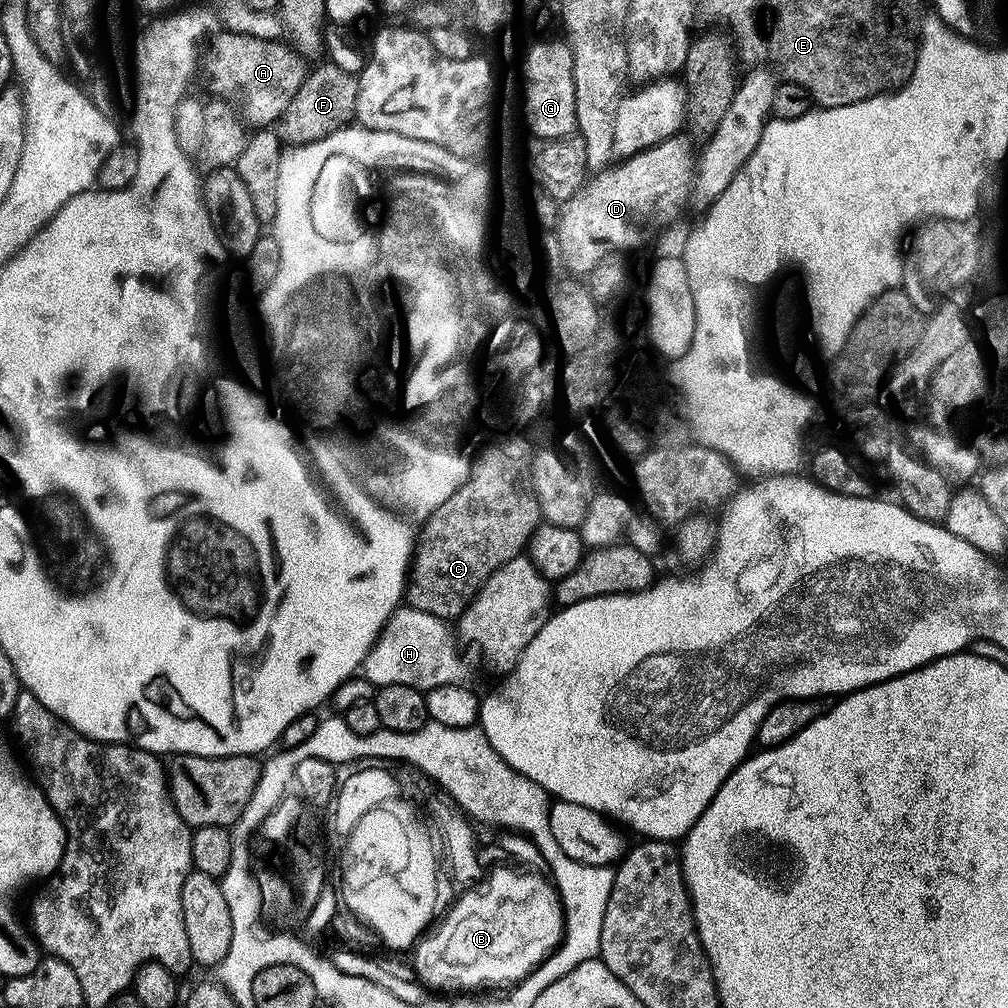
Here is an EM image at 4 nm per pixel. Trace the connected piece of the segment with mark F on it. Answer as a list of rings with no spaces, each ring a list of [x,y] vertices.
[[[331,62],[323,63],[305,75],[303,85],[283,114],[282,132],[291,145],[309,144],[328,137],[340,128],[351,125],[356,117],[359,77]]]

